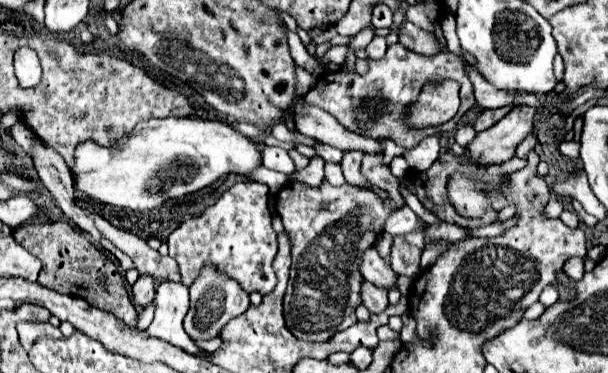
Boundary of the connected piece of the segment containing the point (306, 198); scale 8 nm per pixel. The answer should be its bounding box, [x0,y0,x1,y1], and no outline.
[276,151,527,341]

